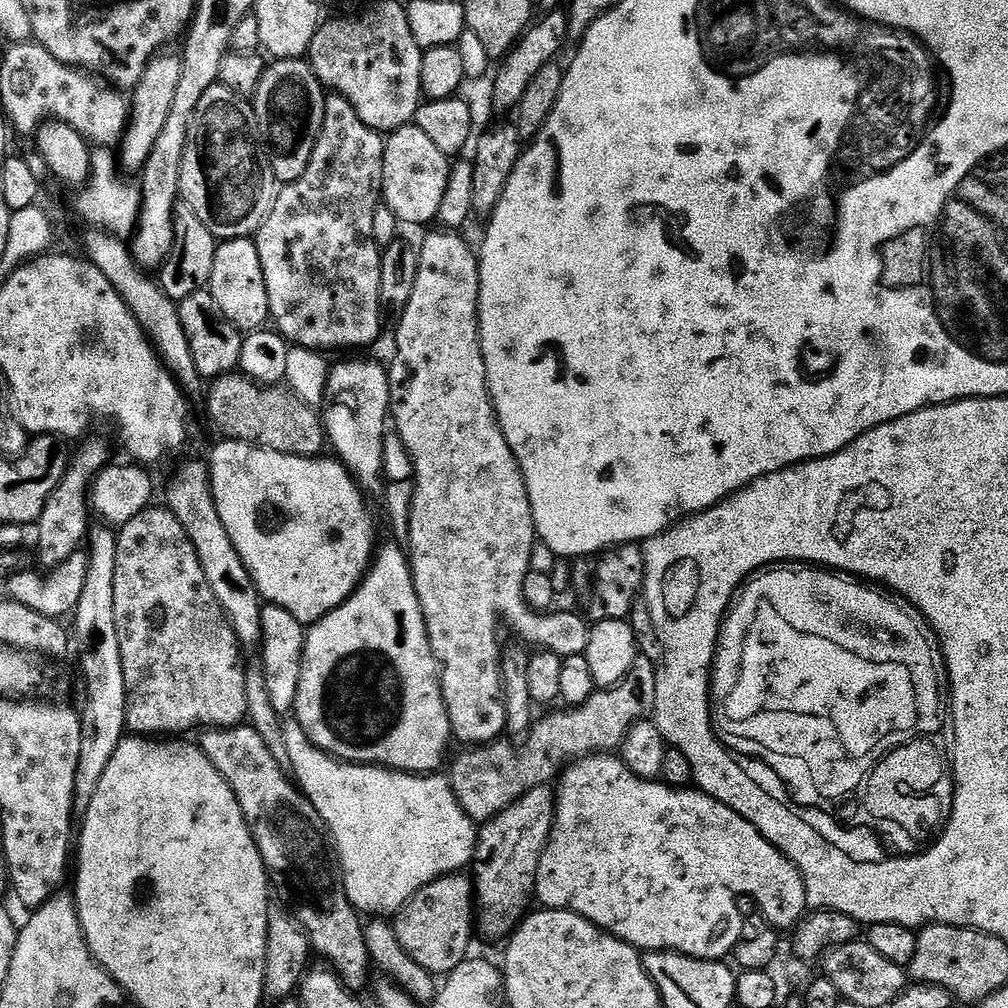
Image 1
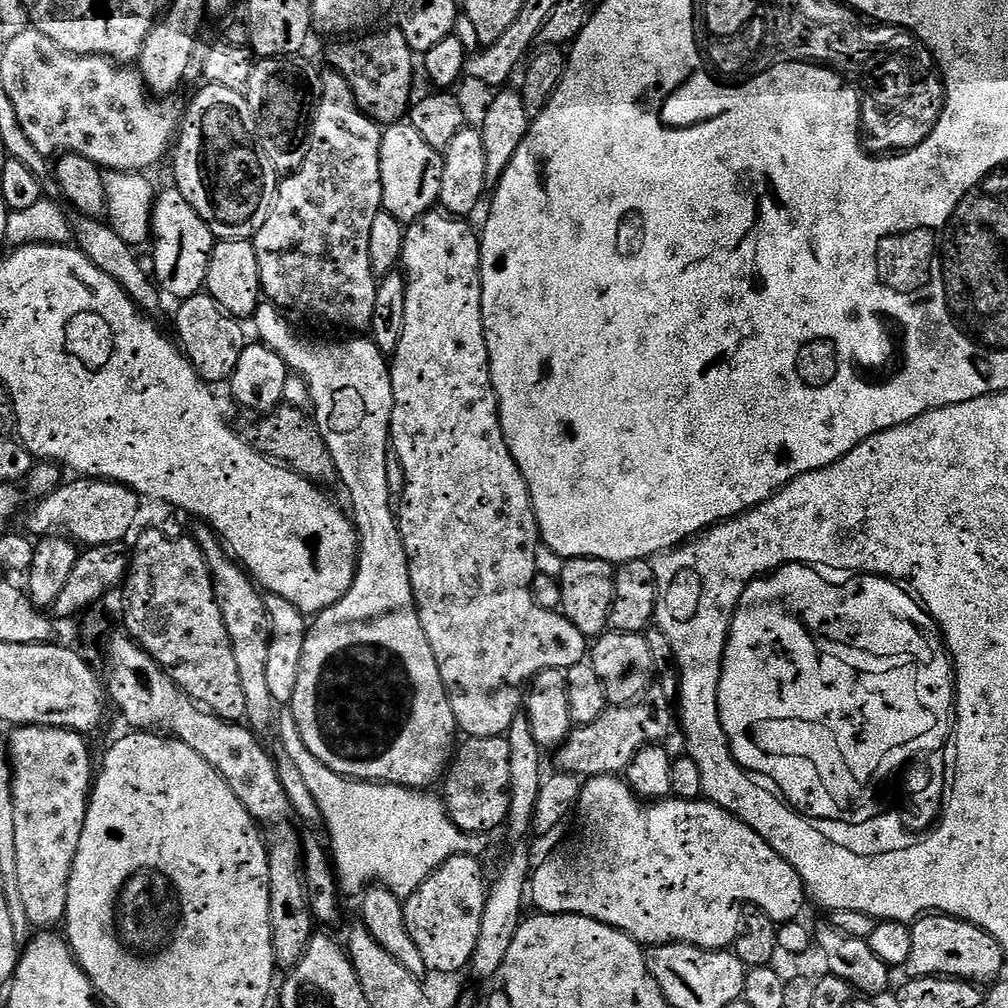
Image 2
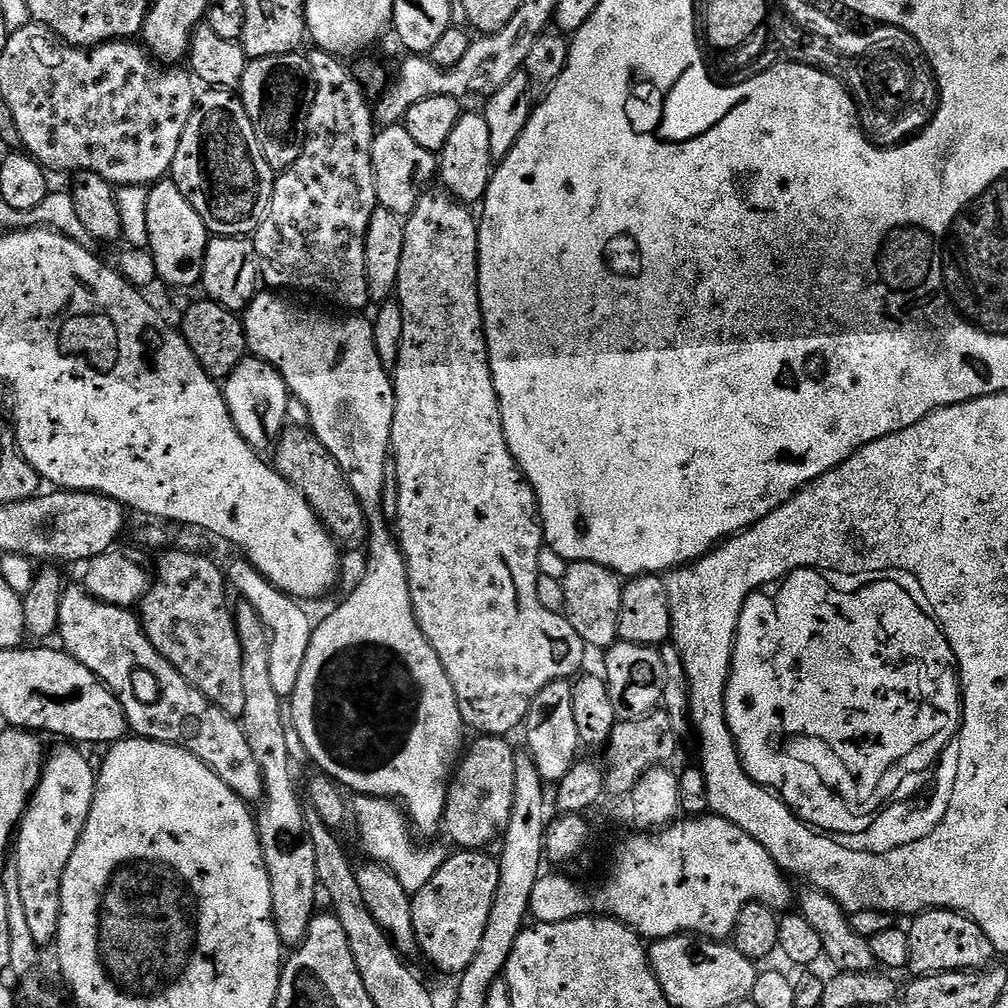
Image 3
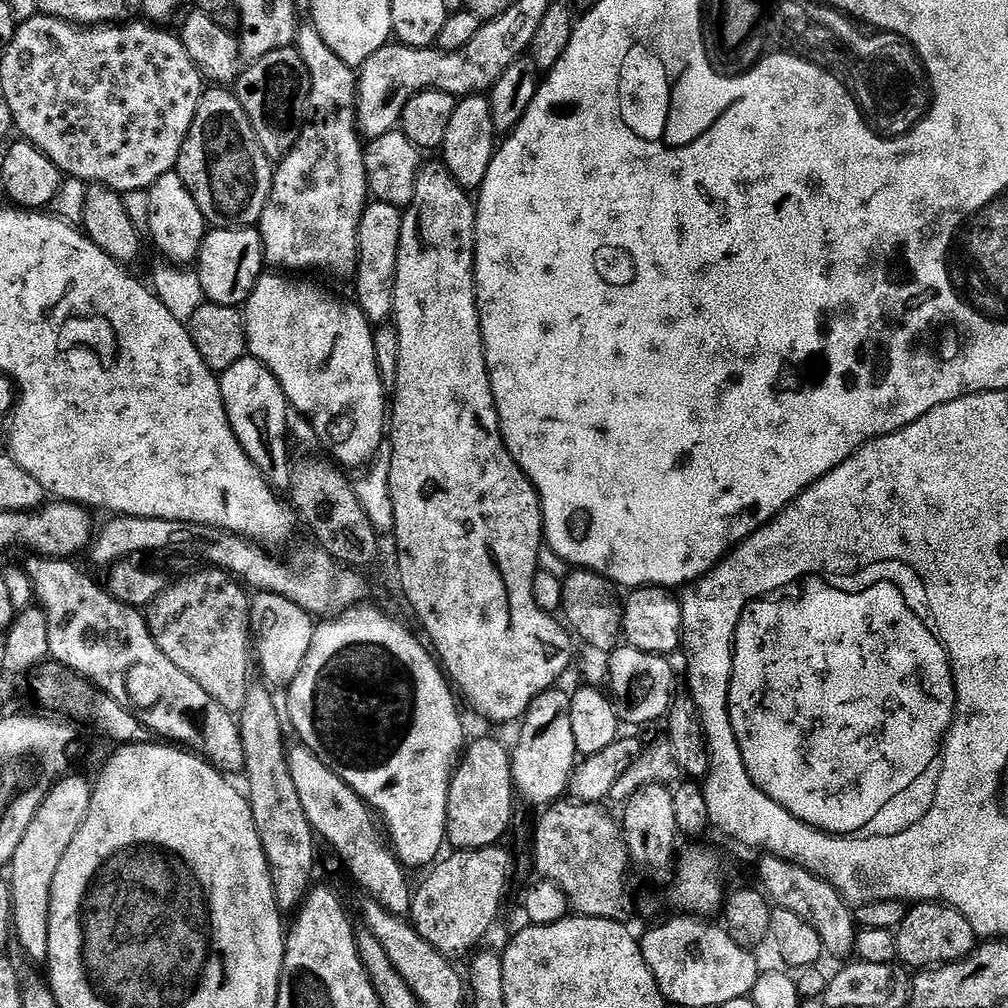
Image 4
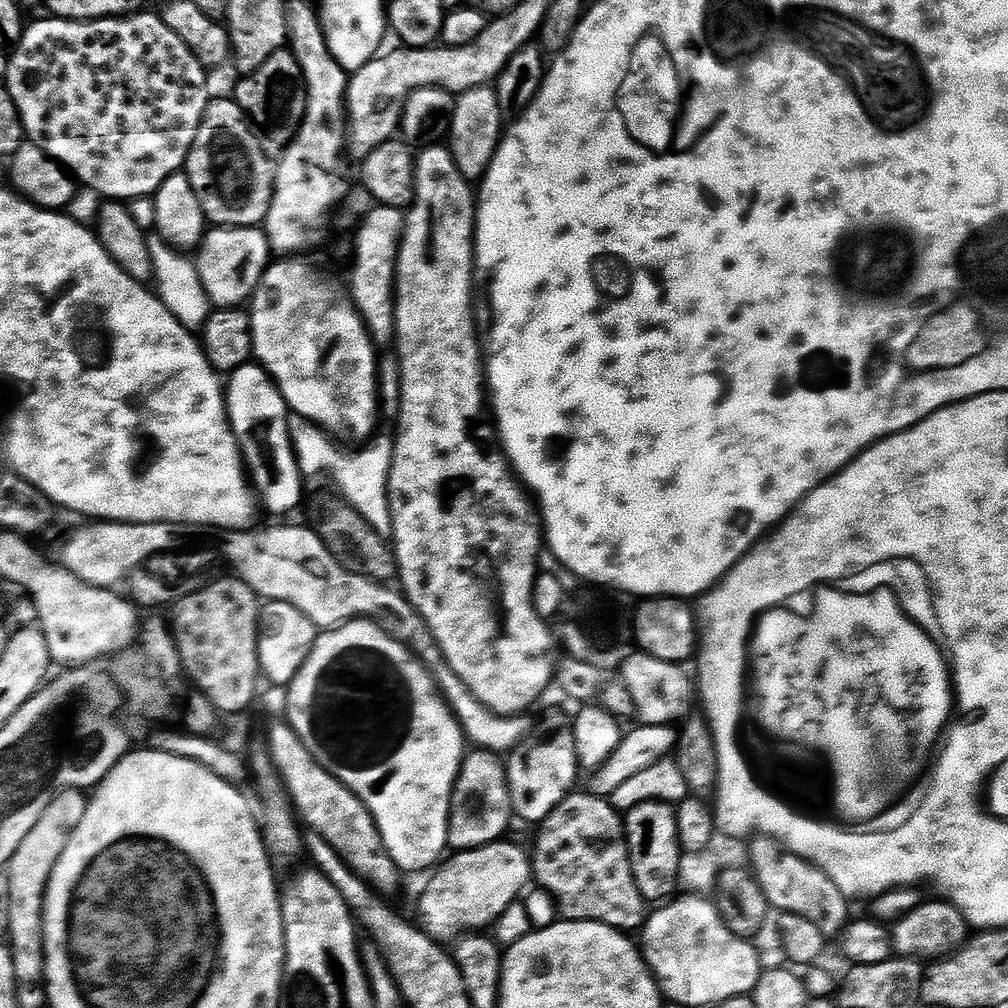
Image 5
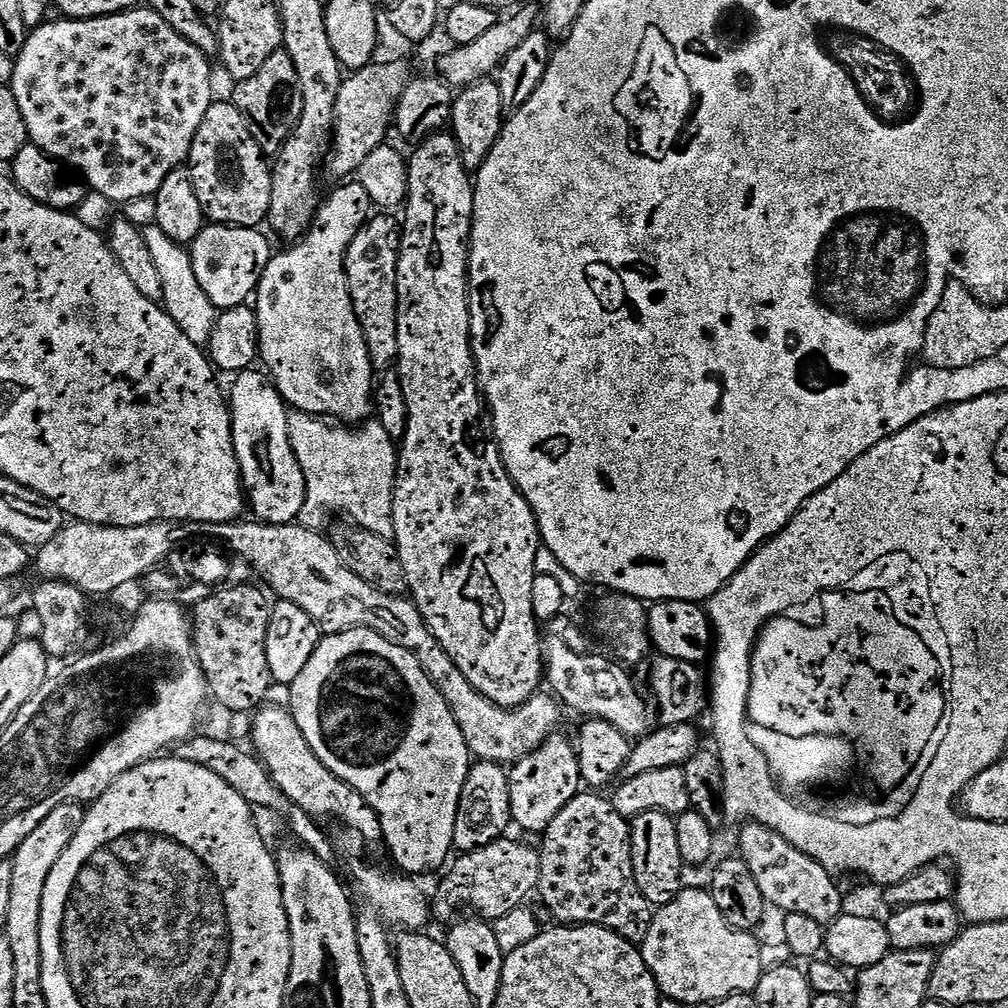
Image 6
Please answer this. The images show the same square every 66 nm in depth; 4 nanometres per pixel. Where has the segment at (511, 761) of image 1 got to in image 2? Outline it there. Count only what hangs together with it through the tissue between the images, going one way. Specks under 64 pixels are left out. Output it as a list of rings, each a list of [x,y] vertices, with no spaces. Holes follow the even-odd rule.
[[[653,687],[647,693],[647,698],[645,704],[633,702],[610,706],[594,722],[573,727],[564,743],[555,749],[555,767],[581,778],[627,773],[630,762],[642,749],[664,742],[672,732],[672,724],[674,728],[673,705],[660,687]],[[465,739],[455,749],[443,781],[442,799],[448,805],[452,821],[469,834],[489,834],[499,824],[501,827],[508,818],[509,774],[507,739]]]

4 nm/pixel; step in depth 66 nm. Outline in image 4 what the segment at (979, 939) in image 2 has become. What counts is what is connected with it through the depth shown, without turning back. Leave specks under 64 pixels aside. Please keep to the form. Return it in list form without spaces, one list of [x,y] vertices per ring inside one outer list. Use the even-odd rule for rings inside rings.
[[[920,902],[909,907],[906,918],[896,932],[899,959],[912,970],[954,964],[957,960],[971,956],[977,947],[978,937],[972,929],[972,923],[959,910],[950,908],[943,902]]]

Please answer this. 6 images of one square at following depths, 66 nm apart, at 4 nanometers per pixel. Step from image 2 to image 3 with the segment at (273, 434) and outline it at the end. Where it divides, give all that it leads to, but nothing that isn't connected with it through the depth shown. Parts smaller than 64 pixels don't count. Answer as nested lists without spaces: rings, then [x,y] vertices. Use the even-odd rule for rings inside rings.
[[[288,426],[280,433],[275,456],[276,471],[303,493],[341,549],[363,549],[368,542],[368,519],[334,454],[330,454],[330,450],[326,450],[326,446],[322,446],[322,442],[307,427]]]

